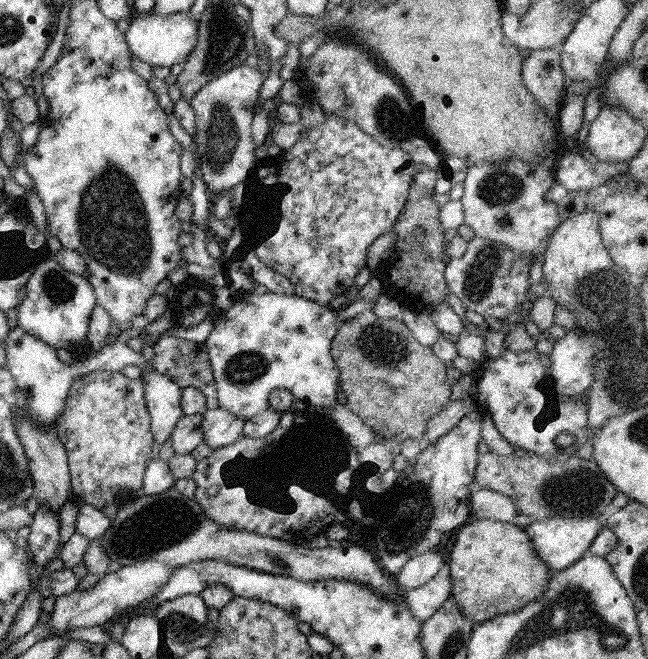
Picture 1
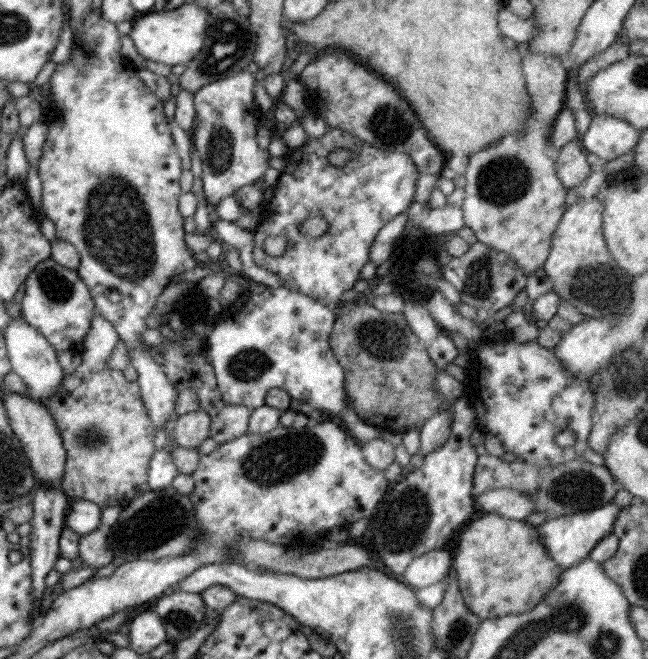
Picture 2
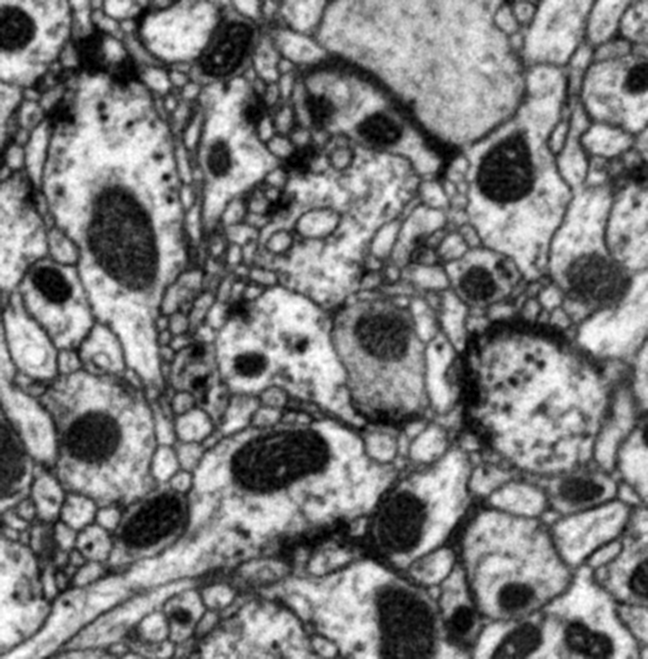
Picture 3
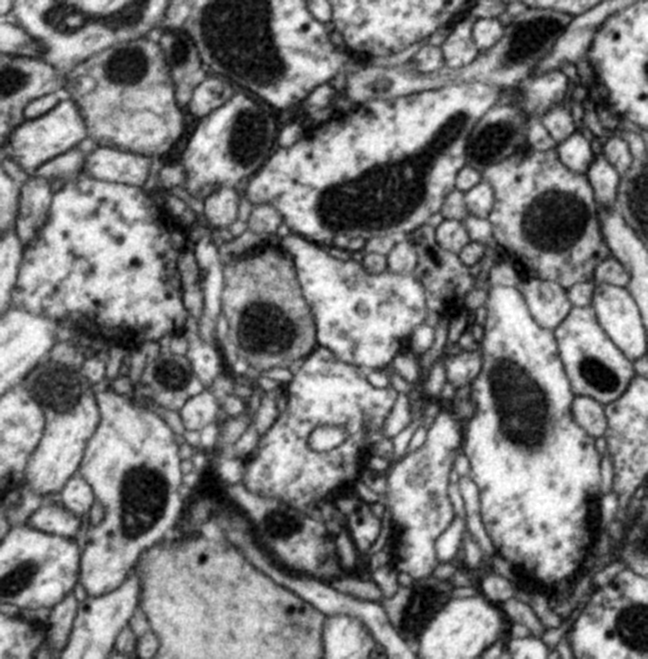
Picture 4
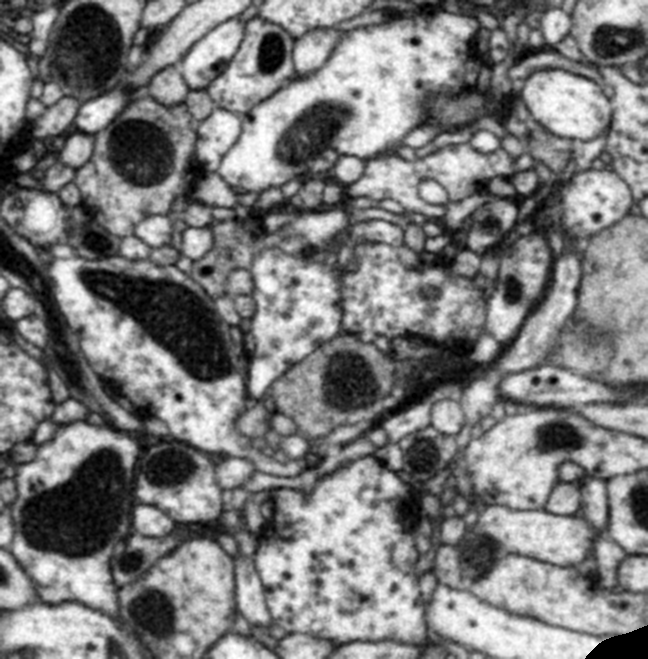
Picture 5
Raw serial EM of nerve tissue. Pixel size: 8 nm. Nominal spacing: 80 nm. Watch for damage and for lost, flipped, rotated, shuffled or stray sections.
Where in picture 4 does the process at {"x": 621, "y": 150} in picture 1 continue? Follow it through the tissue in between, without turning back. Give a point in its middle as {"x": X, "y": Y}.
{"x": 52, "y": 518}

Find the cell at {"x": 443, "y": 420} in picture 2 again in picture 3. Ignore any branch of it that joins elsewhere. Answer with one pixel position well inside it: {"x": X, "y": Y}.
{"x": 429, "y": 446}

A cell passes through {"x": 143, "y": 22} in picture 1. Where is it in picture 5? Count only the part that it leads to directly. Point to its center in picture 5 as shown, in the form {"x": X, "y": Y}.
{"x": 564, "y": 103}

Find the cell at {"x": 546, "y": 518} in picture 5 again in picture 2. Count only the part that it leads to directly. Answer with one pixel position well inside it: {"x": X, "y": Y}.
{"x": 578, "y": 265}

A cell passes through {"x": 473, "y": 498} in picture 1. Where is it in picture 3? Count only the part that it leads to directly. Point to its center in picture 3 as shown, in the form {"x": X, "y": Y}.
{"x": 518, "y": 498}

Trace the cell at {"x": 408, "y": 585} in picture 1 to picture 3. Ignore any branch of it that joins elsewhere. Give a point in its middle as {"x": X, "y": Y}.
{"x": 429, "y": 570}

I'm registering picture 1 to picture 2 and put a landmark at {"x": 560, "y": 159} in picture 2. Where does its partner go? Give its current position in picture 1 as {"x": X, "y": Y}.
{"x": 560, "y": 159}

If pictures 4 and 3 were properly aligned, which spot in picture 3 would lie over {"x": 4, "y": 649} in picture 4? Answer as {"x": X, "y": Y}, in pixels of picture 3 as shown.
{"x": 647, "y": 13}

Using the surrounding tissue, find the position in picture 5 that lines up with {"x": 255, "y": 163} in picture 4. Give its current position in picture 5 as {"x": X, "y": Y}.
{"x": 193, "y": 454}

